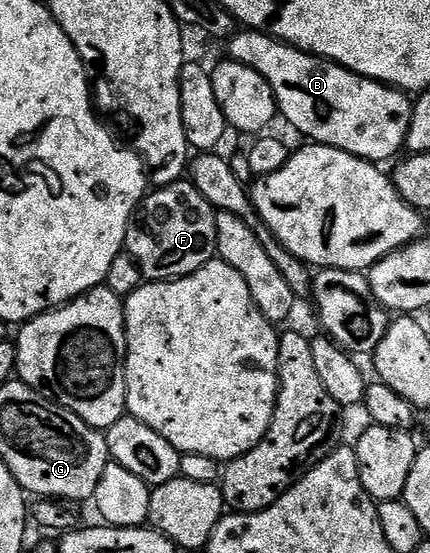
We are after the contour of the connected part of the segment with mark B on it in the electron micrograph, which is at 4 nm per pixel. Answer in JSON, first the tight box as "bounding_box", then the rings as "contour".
{"bounding_box":[226,31,413,162],"contour":[[[237,31],[227,41],[226,47],[227,59],[236,60],[258,70],[258,74],[262,74],[262,78],[270,82],[270,90],[274,90],[279,115],[285,116],[302,135],[309,136],[306,137],[309,141],[336,147],[373,162],[384,162],[380,160],[388,160],[396,151],[404,148],[404,139],[410,130],[413,101],[399,88],[390,88],[387,84],[379,84],[376,80],[359,76],[357,72],[352,72],[341,64],[325,60],[322,56],[314,56],[301,48],[293,48],[274,36],[267,36],[265,32]]]}

